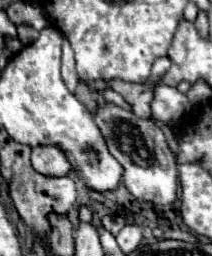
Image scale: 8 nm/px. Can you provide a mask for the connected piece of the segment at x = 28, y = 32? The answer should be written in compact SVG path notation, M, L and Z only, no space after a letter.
M19 26L17 27L18 38L24 46L31 44L39 37L39 31L33 29L30 26Z

